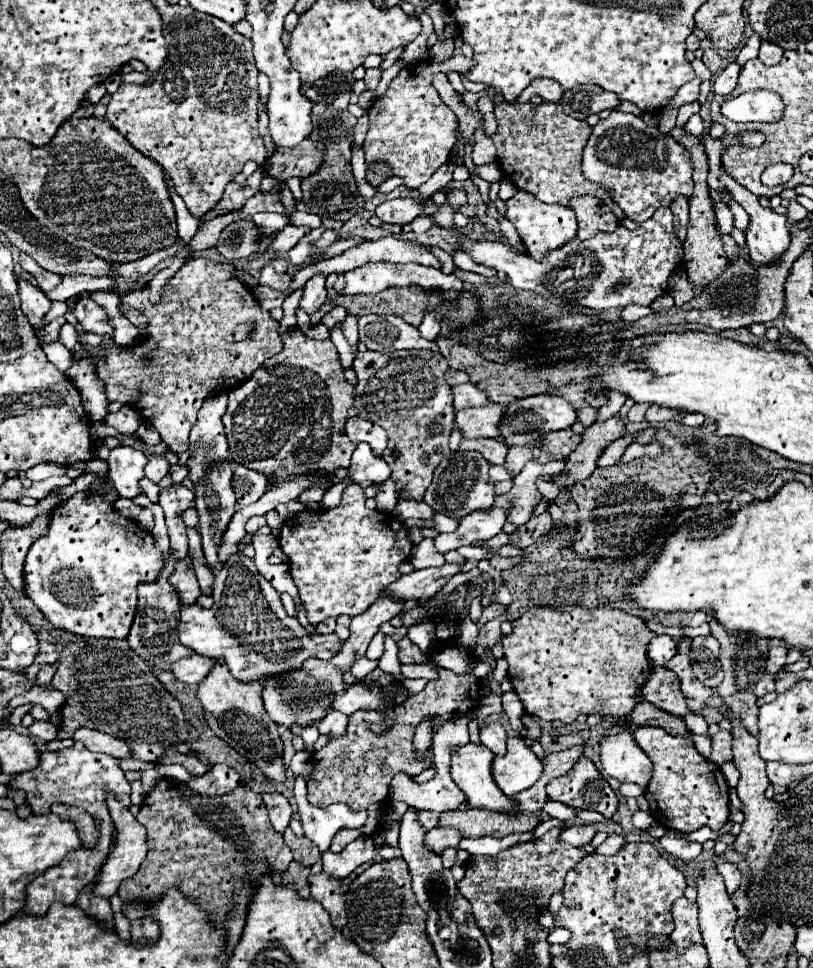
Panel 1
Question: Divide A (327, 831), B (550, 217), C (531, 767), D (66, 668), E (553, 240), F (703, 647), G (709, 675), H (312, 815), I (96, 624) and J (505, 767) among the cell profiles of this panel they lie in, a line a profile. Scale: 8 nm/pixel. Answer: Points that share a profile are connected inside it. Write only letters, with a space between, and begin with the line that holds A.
A H
B E
C J
D
F G
I

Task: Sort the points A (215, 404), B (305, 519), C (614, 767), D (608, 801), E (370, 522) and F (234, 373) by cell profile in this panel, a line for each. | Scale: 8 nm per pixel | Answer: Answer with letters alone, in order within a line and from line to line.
A
B E
C
D
F

